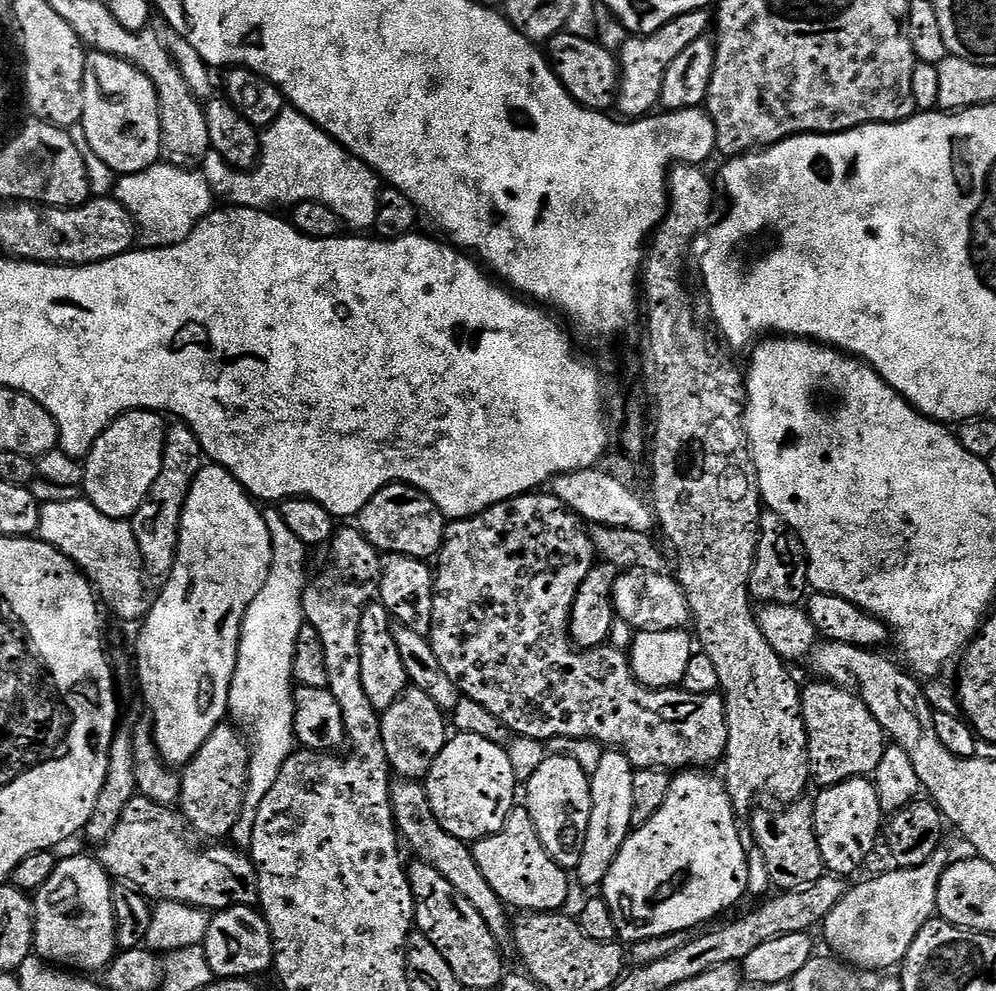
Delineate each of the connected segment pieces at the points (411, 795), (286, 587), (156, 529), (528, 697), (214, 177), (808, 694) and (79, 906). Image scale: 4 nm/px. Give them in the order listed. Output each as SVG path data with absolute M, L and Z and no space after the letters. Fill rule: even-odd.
M396 778L391 781L391 785L392 819L396 821L403 843L405 840L416 851L415 855L419 859L428 863L434 870L438 870L438 874L448 879L451 886L464 894L475 910L481 912L482 918L488 923L498 941L507 941L510 936L510 920L504 917L505 909L499 903L493 902L496 895L486 882L486 878L482 878L482 870L478 870L478 862L474 862L471 847L465 841L454 838L454 834L450 834L440 825L430 806L430 798L423 783ZM490 902L492 905L488 905Z
M265 507L263 514L272 539L272 565L262 590L258 590L258 598L250 602L240 624L240 645L228 695L228 710L231 719L250 737L255 755L257 752L260 756L280 758L291 756L297 743L292 663L298 630L306 623L302 593L306 587L304 563L309 551L290 531L290 526L286 526L279 507Z
M176 422L173 428L171 425L165 431L162 470L158 478L154 478L154 486L150 486L142 506L138 506L138 510L130 517L138 550L145 562L161 560L164 566L171 566L176 561L176 547L180 541L180 519L184 513L184 503L194 478L205 464L206 457L202 446L187 424Z
M525 494L511 496L497 504L491 504L485 512L462 520L452 520L445 527L444 543L434 560L434 579L432 581L432 634L430 643L432 652L438 658L442 670L454 682L457 693L467 699L478 702L478 706L486 706L494 718L501 720L509 733L526 739L536 739L545 742L554 738L595 740L601 746L611 746L628 757L633 769L641 770L708 770L711 764L719 765L724 759L726 742L728 741L728 723L724 713L723 695L690 694L679 687L650 689L641 684L632 672L632 662L627 655L611 654L612 656L596 656L592 650L577 650L568 635L568 616L572 612L572 604L578 595L578 586L590 574L594 567L594 549L592 537L585 521L572 512L554 495L536 496L540 494Z
M285 106L275 122L260 132L260 159L255 168L231 168L222 154L209 150L202 171L212 195L228 206L268 210L271 204L291 206L309 200L334 210L341 225L349 224L352 230L368 230L376 222L380 177L291 106Z
M815 682L800 693L808 731L810 776L817 785L841 784L855 776L871 777L886 747L884 728L855 692L831 682Z
M68 856L64 860L63 857L57 863L54 874L50 874L45 884L37 888L34 893L35 955L42 960L47 960L53 966L79 970L84 974L96 974L107 968L118 951L115 910L112 906L113 885L113 881L107 870L101 866L99 859L92 857L91 860L88 856Z

